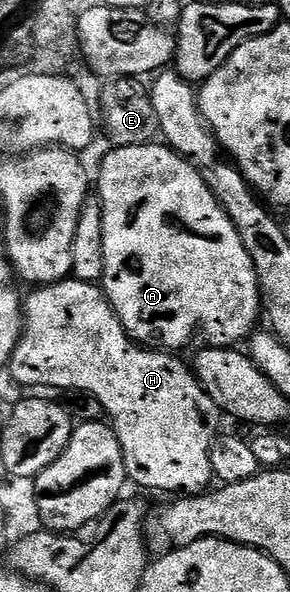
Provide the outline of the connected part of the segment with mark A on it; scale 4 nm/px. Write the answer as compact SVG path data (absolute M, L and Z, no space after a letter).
M153 141L140 145L115 147L108 150L98 167L96 175L96 195L102 201L102 220L104 221L104 273L102 274L101 288L106 292L106 300L118 314L122 328L134 341L151 339L153 346L165 349L170 353L178 353L181 347L186 347L199 335L206 347L233 348L241 341L249 340L259 326L258 318L264 315L262 305L262 290L258 284L258 274L252 265L252 257L248 257L248 249L244 249L244 241L240 241L240 233L236 233L236 225L228 217L228 213L218 204L212 189L204 181L201 171L193 167L190 162L172 147L161 142Z

